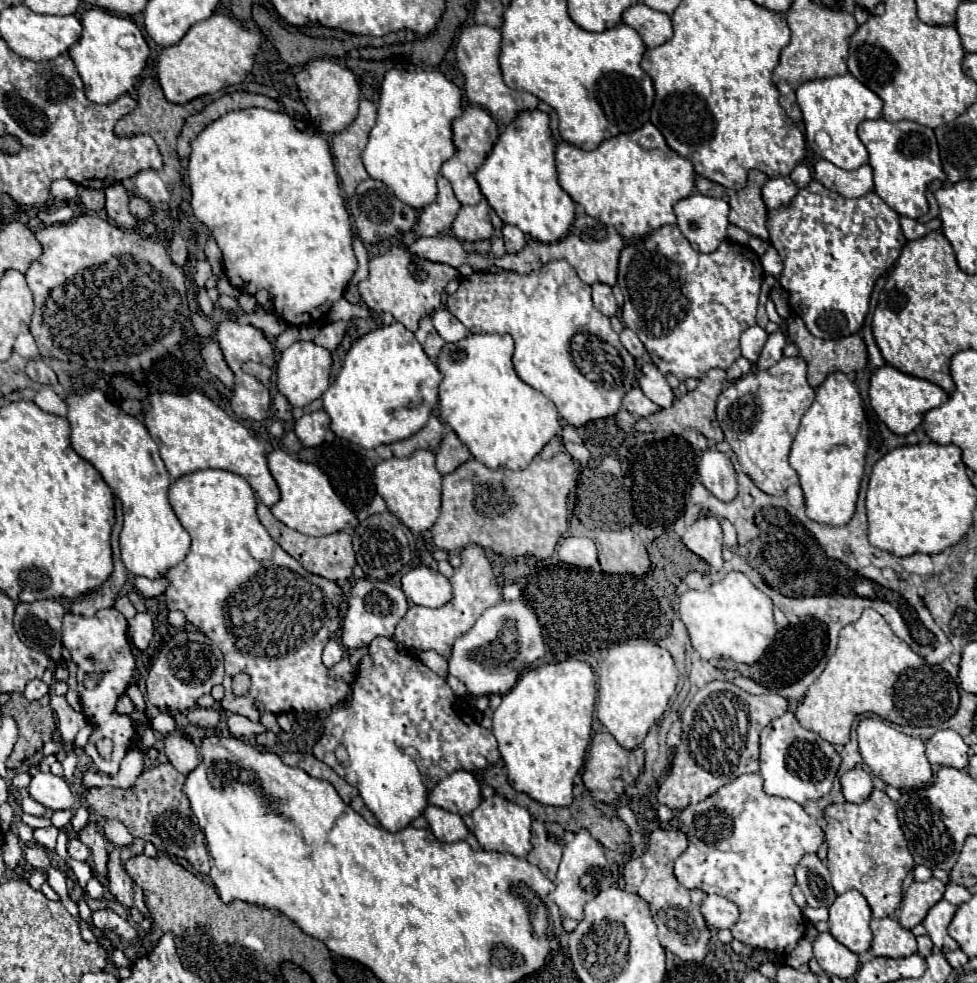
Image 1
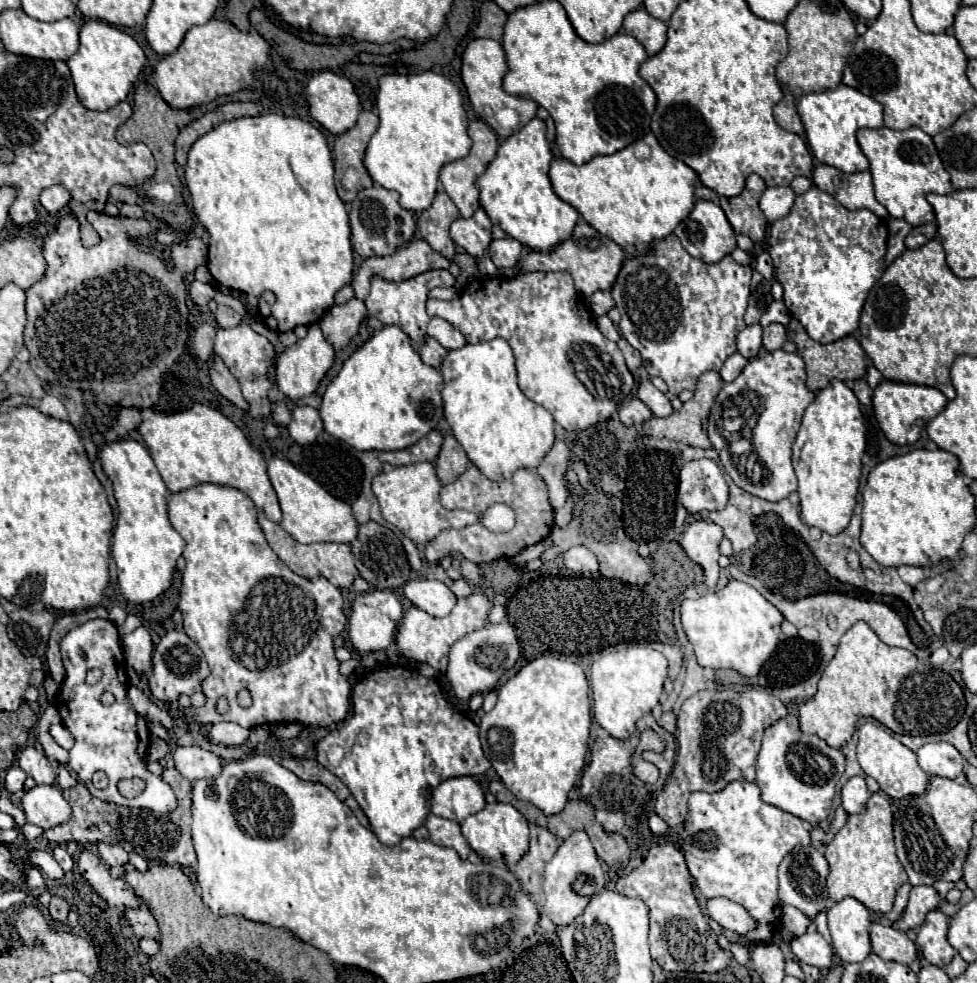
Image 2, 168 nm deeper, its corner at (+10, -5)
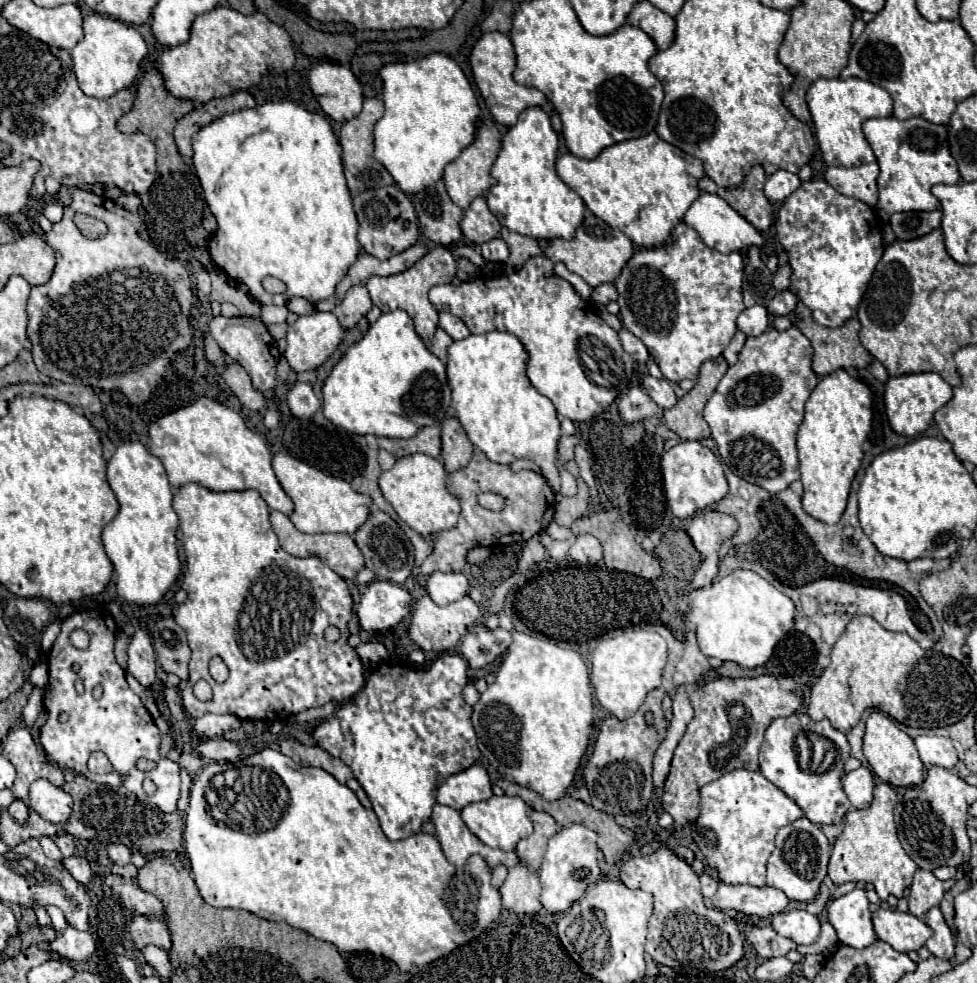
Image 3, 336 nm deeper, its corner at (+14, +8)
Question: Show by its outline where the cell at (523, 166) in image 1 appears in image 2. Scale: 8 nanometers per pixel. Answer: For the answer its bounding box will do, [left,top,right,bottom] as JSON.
[476,117,578,251]

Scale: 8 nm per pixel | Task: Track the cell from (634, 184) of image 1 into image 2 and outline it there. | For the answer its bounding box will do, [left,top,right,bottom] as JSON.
[550,133,698,255]

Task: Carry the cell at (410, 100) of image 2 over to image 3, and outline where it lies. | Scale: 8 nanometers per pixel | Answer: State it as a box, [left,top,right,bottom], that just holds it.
[374,54,480,194]

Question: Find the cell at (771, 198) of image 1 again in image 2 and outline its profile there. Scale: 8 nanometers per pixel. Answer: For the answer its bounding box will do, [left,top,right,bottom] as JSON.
[760,187,796,223]

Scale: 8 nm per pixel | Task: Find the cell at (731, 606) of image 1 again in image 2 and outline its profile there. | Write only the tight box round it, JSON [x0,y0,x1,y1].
[680,581,784,677]

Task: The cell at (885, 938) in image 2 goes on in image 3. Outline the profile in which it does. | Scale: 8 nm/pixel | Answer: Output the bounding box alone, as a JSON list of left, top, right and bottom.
[872,910,932,952]

